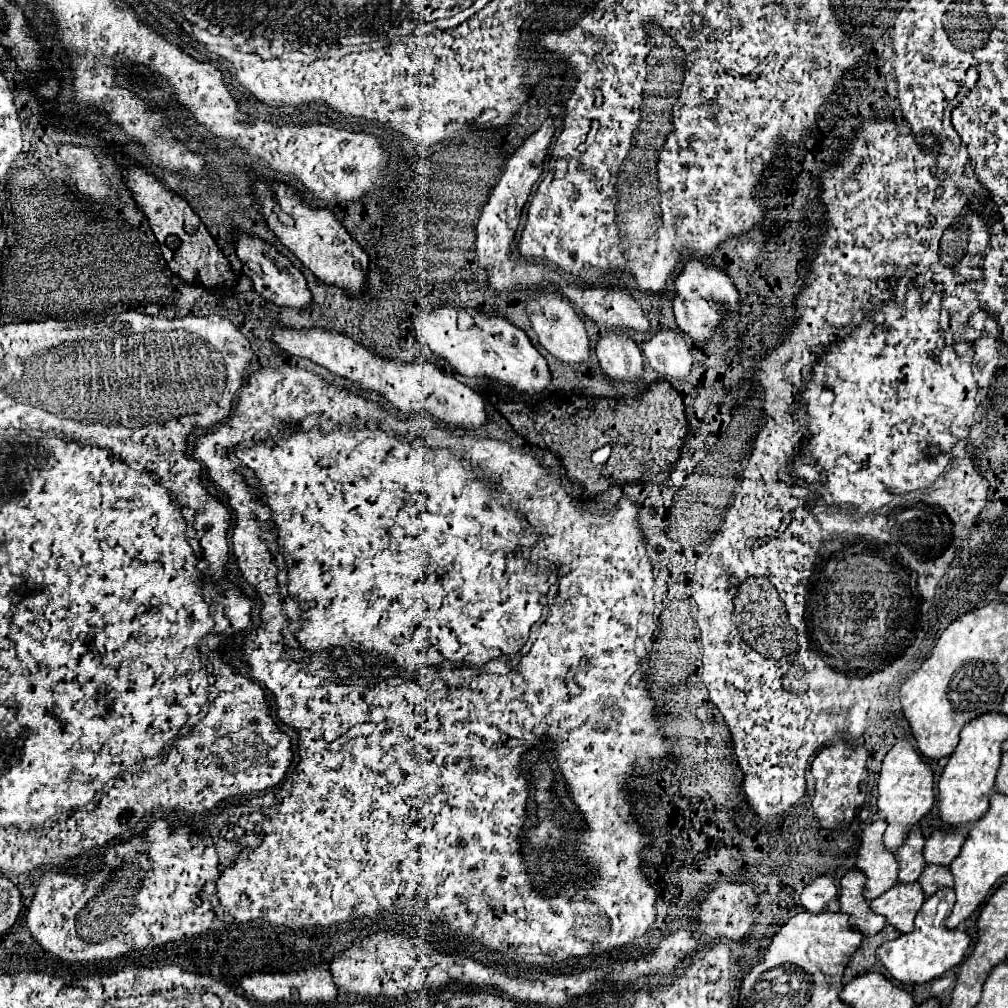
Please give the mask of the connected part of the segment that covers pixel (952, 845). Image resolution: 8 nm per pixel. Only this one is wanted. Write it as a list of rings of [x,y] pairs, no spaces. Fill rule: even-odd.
[[[936,830],[924,846],[926,864],[948,866],[960,852],[964,844],[964,836],[958,830]]]

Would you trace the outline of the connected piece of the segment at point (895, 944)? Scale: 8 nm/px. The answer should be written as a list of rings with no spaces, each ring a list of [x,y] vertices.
[[[940,888],[934,896],[926,898],[926,902],[922,904],[914,920],[914,930],[910,934],[902,934],[896,940],[886,942],[876,950],[880,964],[888,970],[888,974],[894,980],[902,984],[924,984],[934,978],[940,978],[946,970],[962,962],[970,946],[970,936],[966,932],[948,930],[944,926],[944,920],[950,916],[952,906],[954,906],[954,890]]]

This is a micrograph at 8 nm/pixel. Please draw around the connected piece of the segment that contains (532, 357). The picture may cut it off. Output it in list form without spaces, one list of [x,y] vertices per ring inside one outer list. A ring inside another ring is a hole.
[[[428,306],[414,320],[416,338],[426,342],[432,352],[446,358],[450,366],[468,378],[492,378],[520,392],[540,392],[550,384],[548,364],[542,354],[532,346],[524,330],[516,328],[502,316],[486,316],[478,308],[464,308],[472,316],[472,326],[462,332],[456,326],[456,308]]]

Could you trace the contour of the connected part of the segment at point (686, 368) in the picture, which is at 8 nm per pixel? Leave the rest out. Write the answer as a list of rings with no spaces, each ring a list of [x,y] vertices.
[[[662,328],[646,338],[640,348],[660,378],[676,378],[680,382],[688,380],[692,356],[682,334],[670,328]]]

